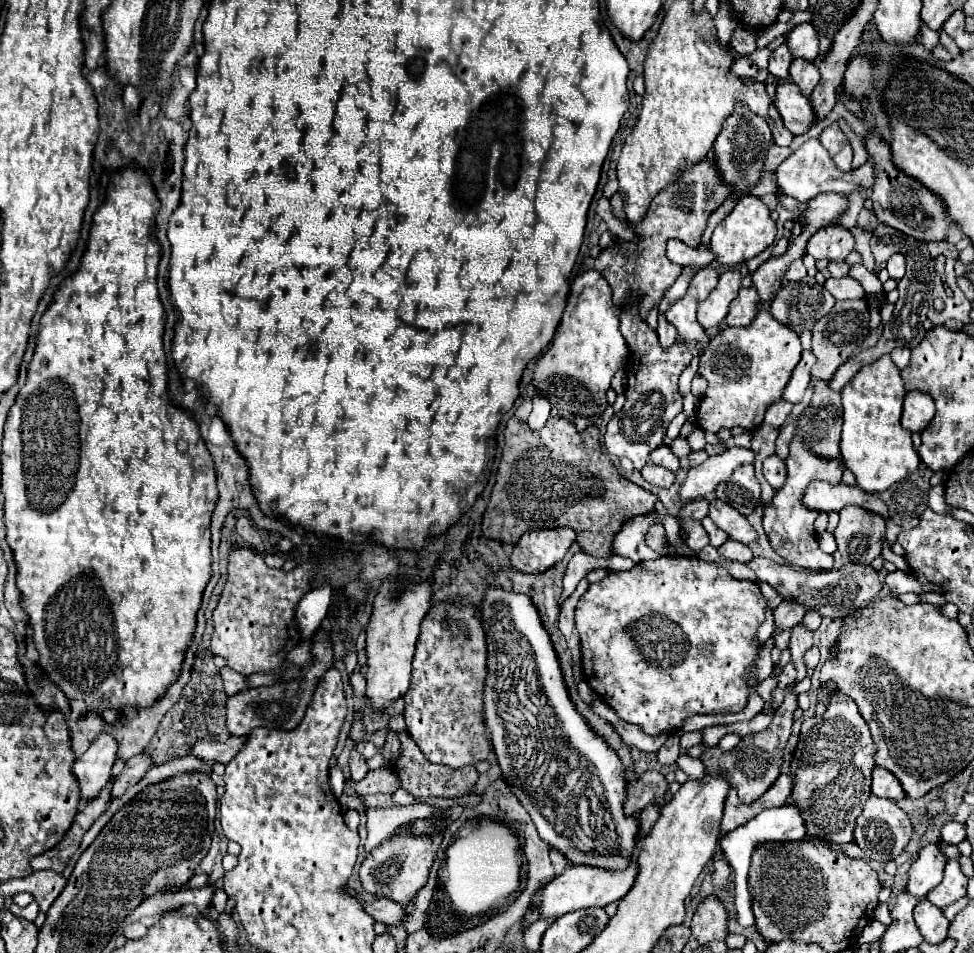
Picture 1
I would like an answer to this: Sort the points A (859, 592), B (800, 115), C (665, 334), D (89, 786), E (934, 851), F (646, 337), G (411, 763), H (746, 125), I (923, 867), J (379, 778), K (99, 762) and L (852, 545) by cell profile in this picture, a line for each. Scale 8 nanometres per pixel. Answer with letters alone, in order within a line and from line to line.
A
B
C
D K
E I
F
G
H
J
L

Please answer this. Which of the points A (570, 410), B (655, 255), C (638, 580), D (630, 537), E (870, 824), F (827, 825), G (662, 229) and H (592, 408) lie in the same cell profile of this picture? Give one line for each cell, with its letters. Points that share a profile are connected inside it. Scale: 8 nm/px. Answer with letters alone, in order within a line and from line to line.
A H
B G
C
D
E
F

